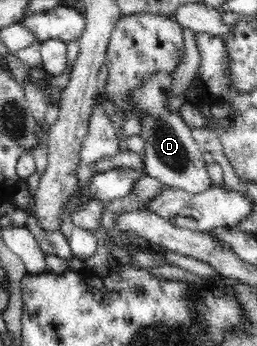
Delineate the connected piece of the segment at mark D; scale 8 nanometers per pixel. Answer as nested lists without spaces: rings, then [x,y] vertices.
[[[162,72],[147,76],[133,96],[131,114],[145,115],[140,136],[145,142],[146,175],[157,179],[167,187],[177,188],[189,194],[199,194],[214,185],[207,171],[208,164],[203,157],[204,153],[199,150],[193,139],[191,127],[185,123],[184,111],[177,113],[167,109],[171,79],[170,74]]]

